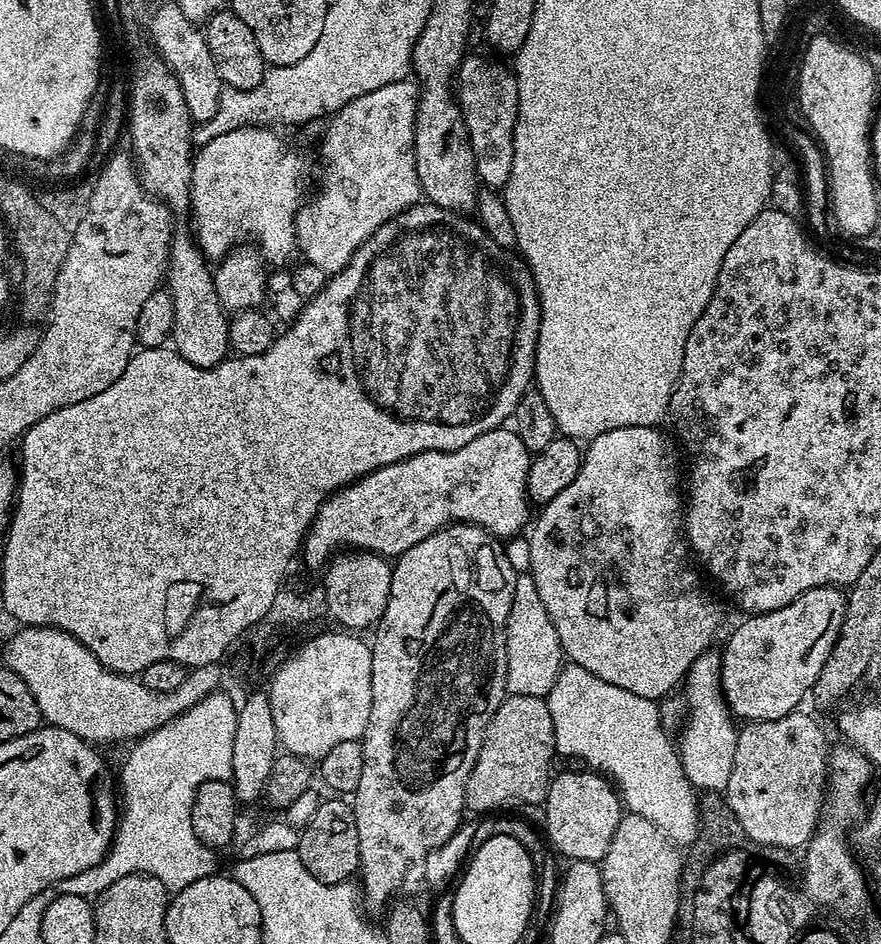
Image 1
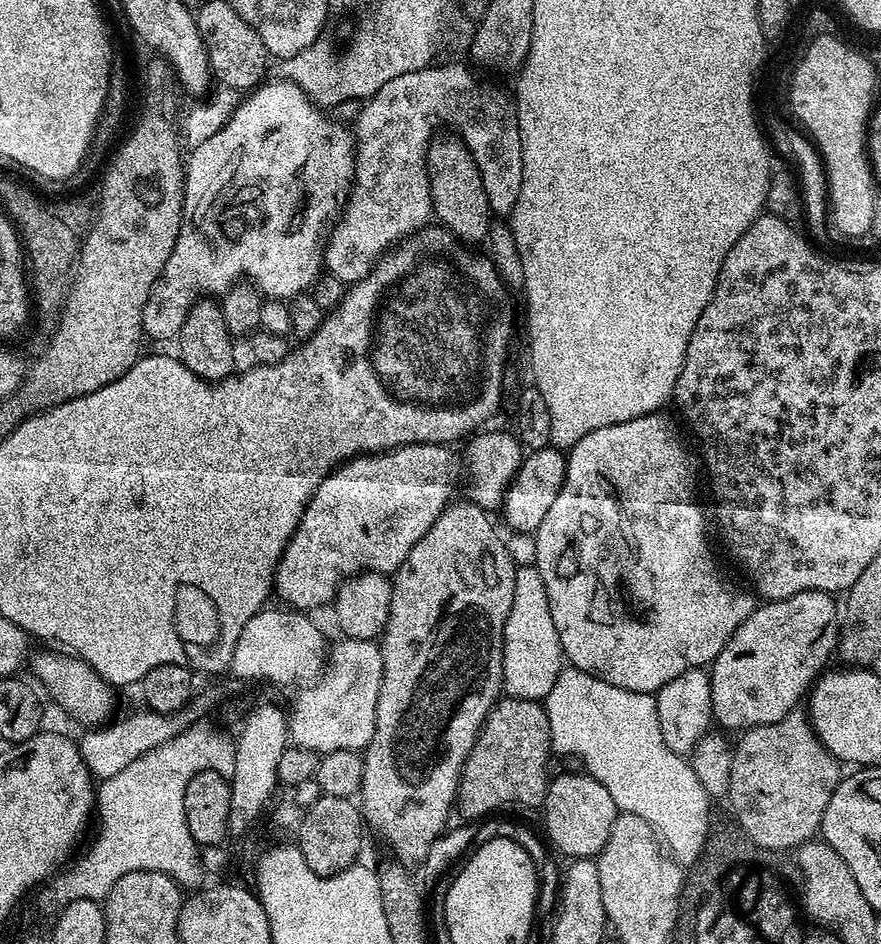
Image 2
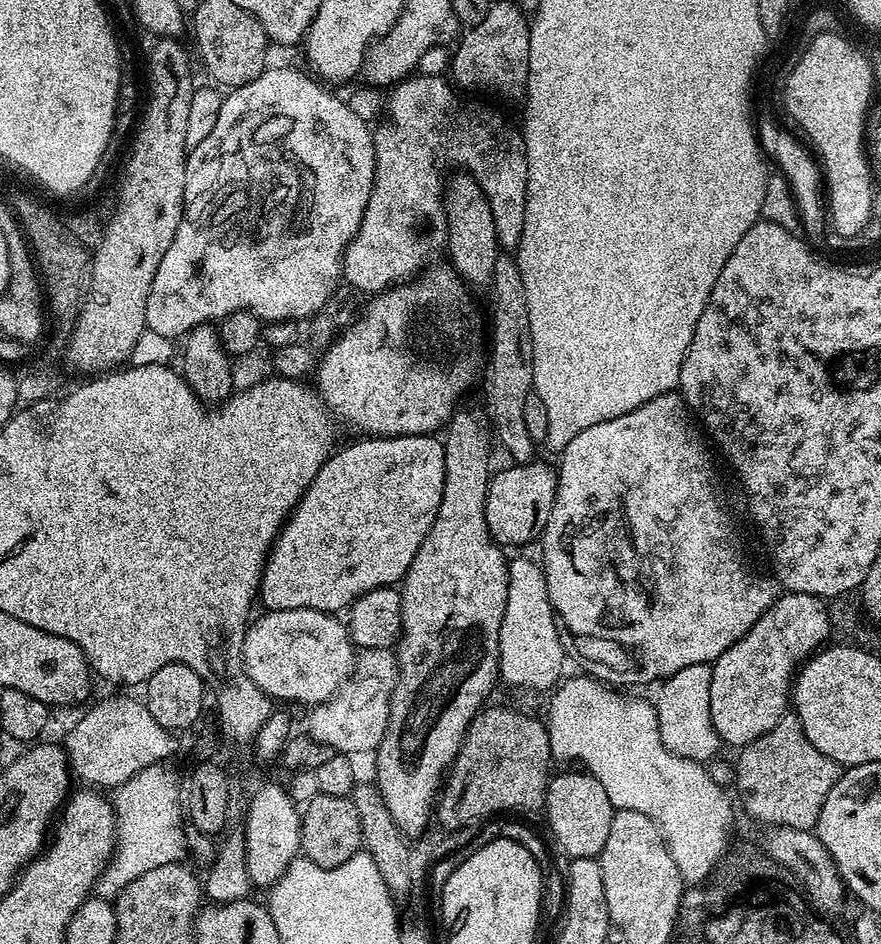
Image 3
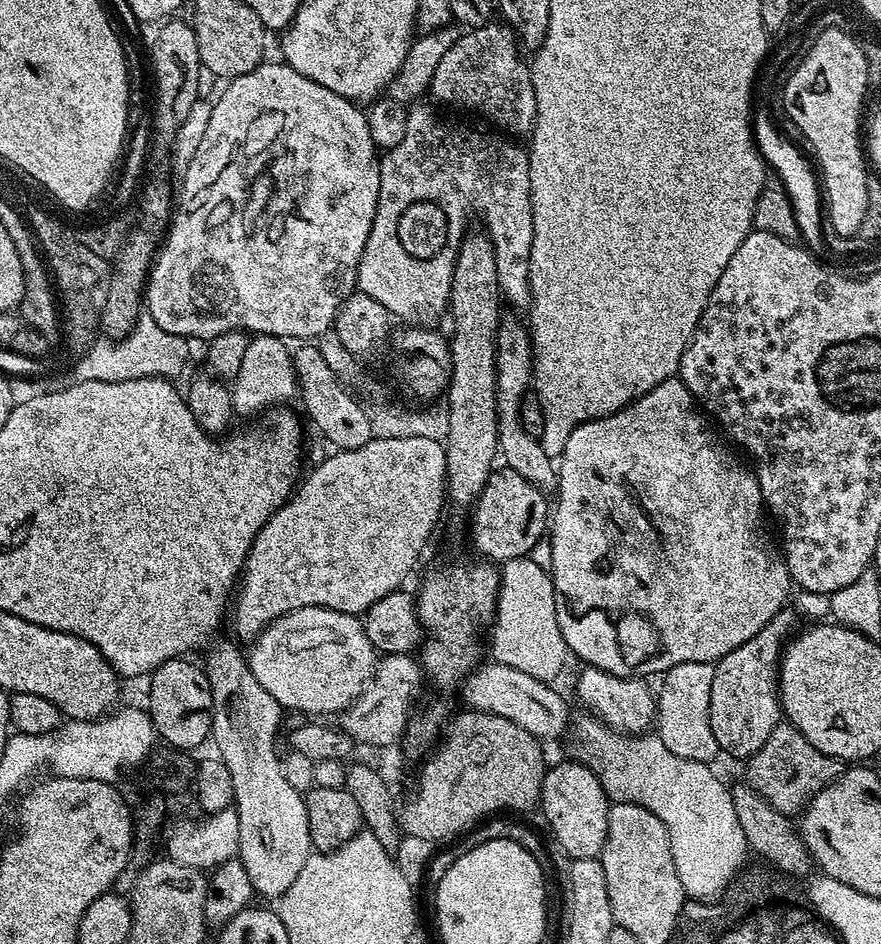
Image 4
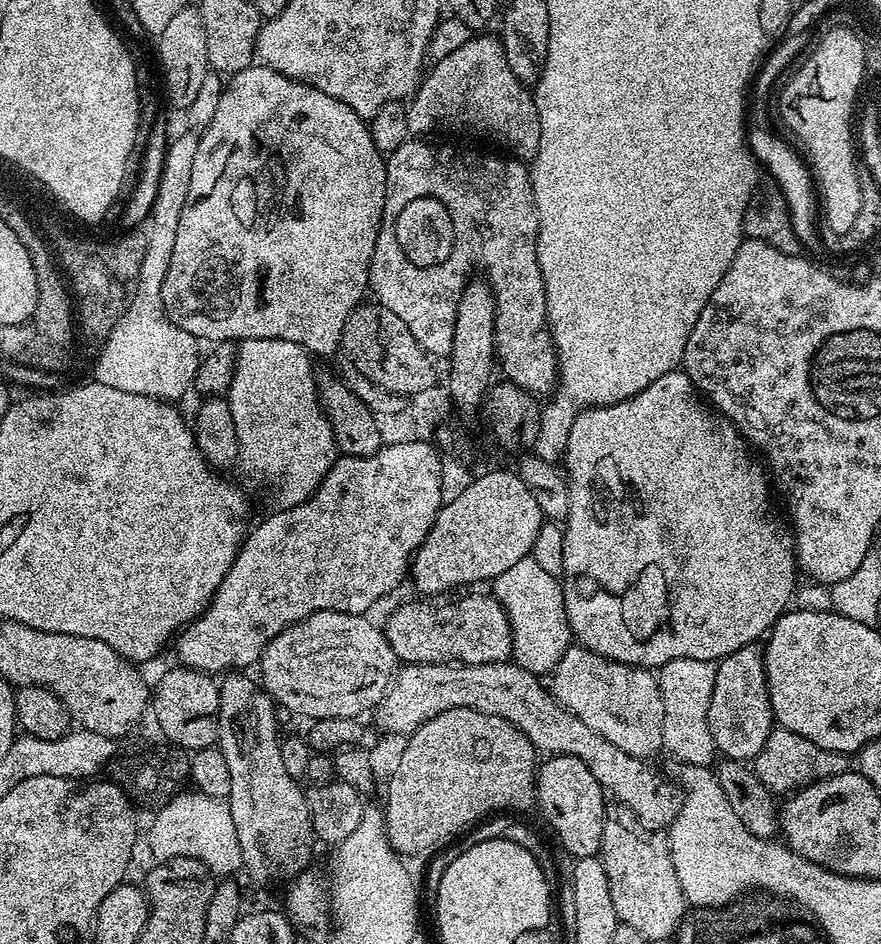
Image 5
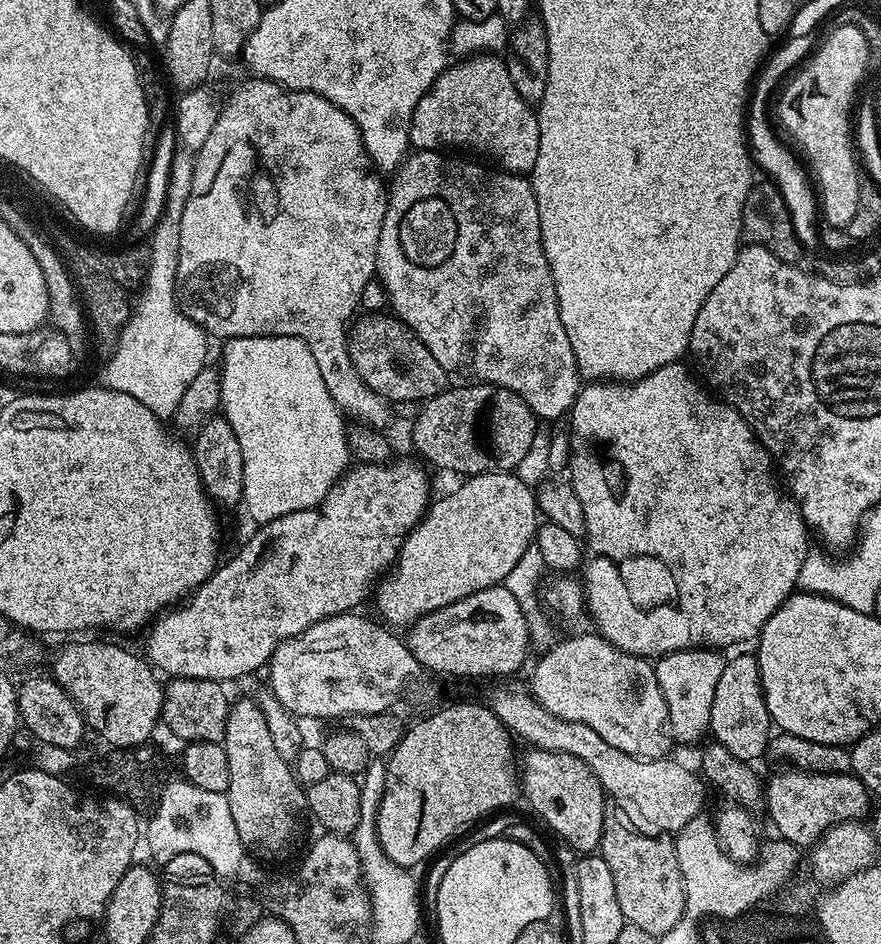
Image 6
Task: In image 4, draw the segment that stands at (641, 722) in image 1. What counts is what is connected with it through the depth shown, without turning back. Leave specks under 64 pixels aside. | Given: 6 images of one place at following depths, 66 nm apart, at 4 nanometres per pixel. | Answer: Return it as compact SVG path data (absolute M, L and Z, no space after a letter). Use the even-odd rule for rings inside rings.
M587 715L577 724L575 721L570 728L570 736L576 739L576 752L580 755L577 757L600 779L609 801L618 804L630 802L642 806L654 813L668 827L670 854L674 858L678 882L682 882L685 897L703 900L706 895L719 891L725 880L728 880L728 876L736 879L738 873L745 867L744 855L749 855L750 849L742 834L742 826L738 826L738 813L734 810L732 788L724 785L711 772L712 768L707 763L687 761L686 758L680 758L666 750L662 738L657 734L625 734L605 724L595 715Z

